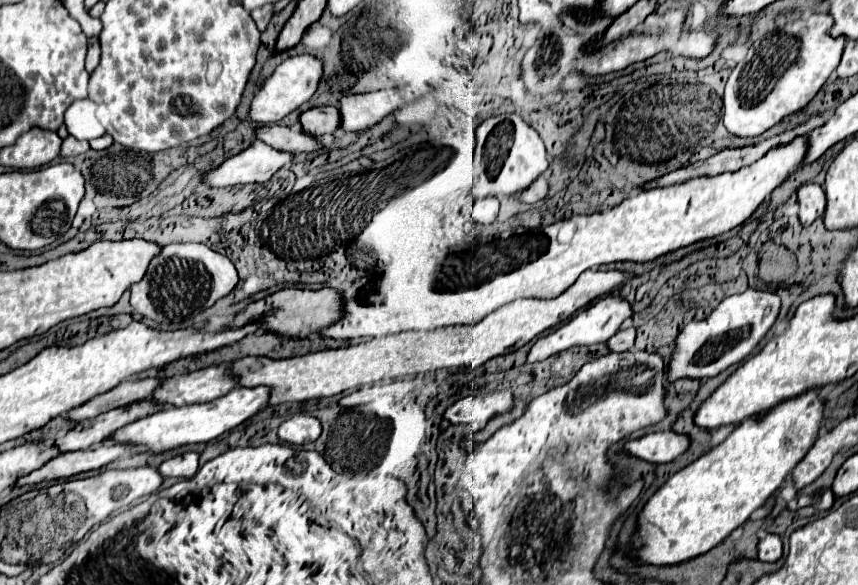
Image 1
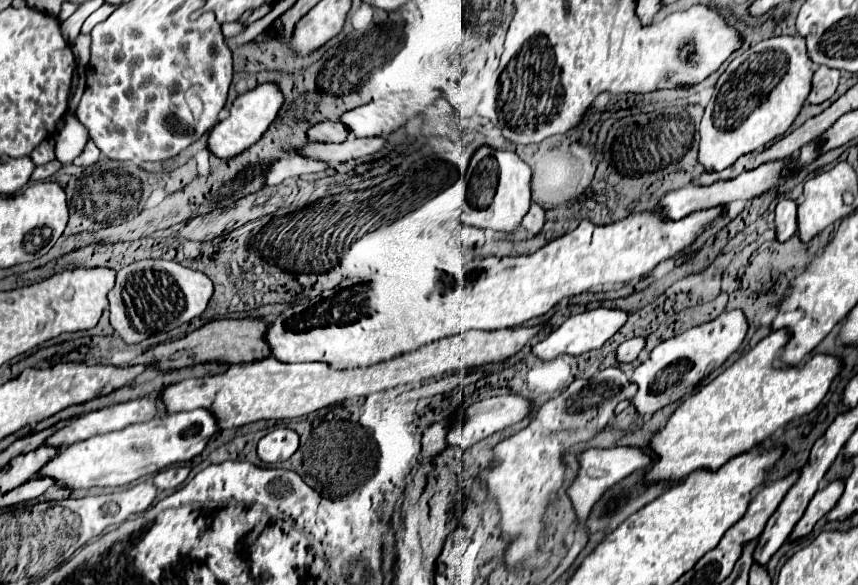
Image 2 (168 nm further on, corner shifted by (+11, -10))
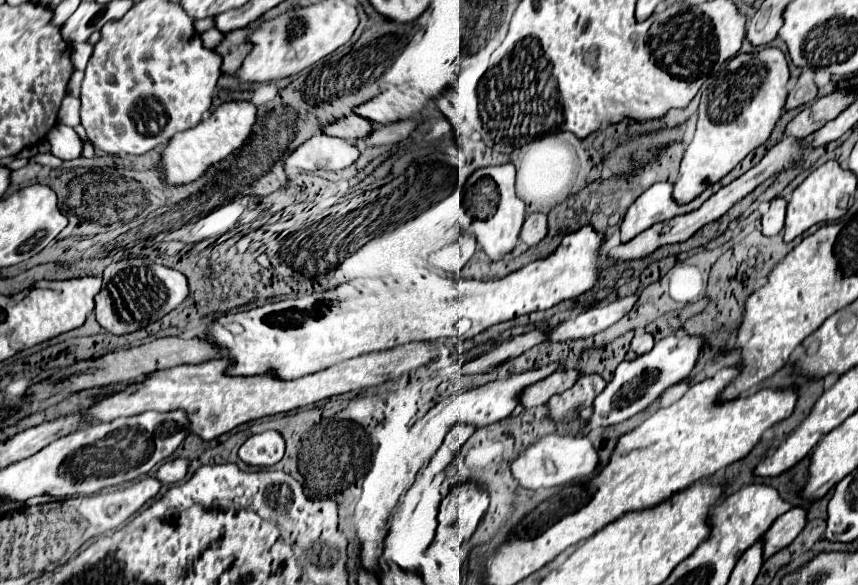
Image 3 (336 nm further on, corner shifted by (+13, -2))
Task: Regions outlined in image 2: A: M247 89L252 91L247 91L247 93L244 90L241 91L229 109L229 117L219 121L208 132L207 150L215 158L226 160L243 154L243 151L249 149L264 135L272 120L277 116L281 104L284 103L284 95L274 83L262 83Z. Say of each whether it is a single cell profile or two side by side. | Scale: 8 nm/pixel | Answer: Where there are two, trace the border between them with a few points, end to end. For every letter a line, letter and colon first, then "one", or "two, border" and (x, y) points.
A: one

